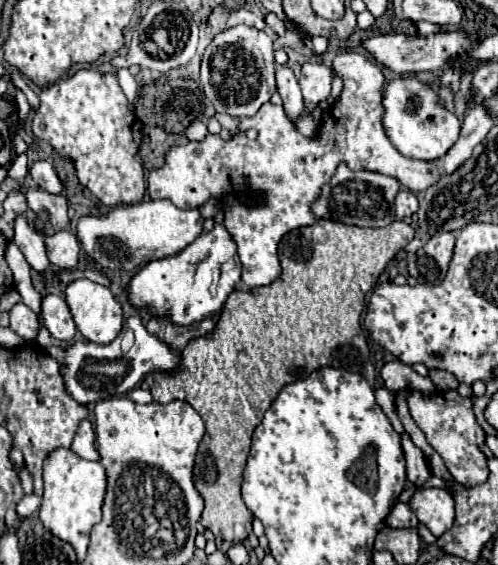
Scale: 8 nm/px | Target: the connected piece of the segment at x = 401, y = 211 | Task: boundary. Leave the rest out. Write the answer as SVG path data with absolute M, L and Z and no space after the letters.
M405 188L399 190L397 198L395 198L395 218L397 220L403 220L411 214L417 212L417 198L413 192L407 192Z

